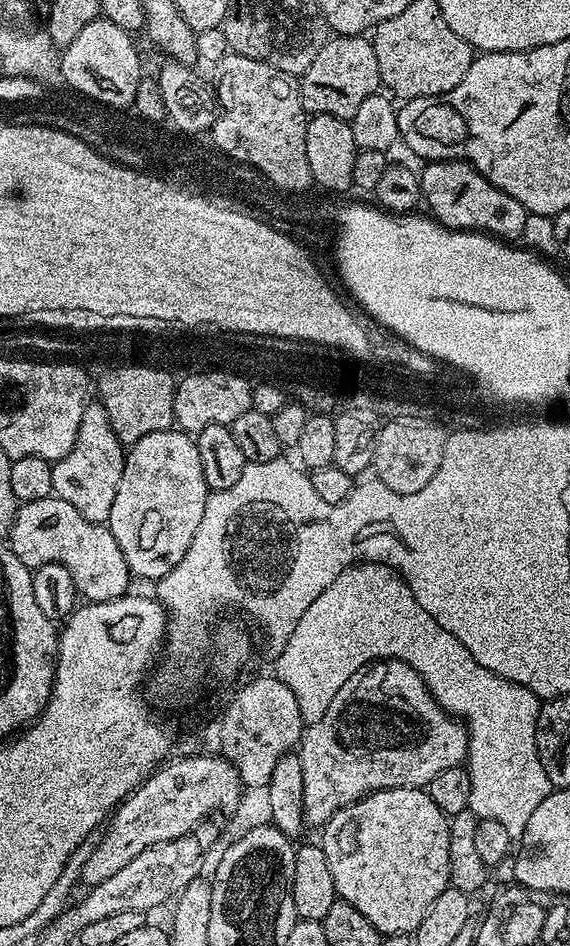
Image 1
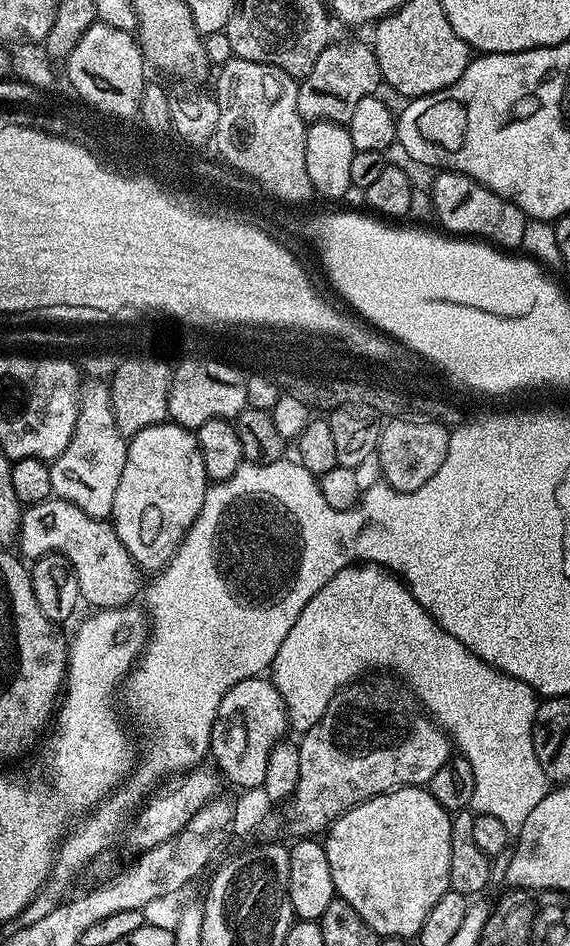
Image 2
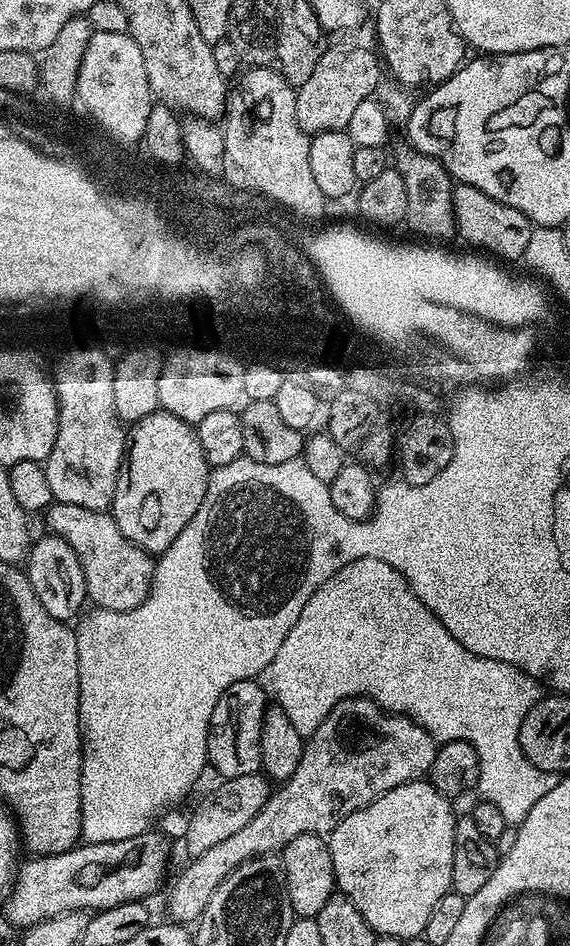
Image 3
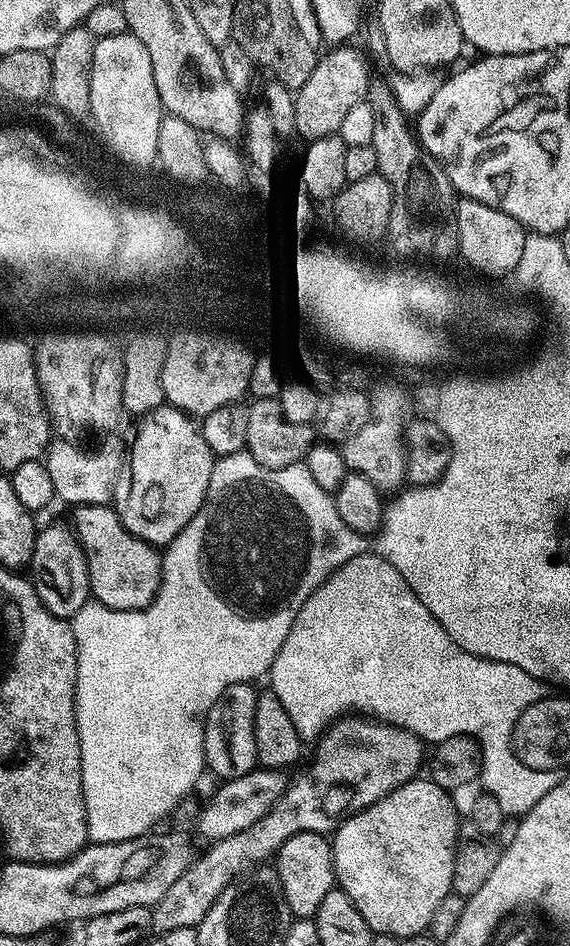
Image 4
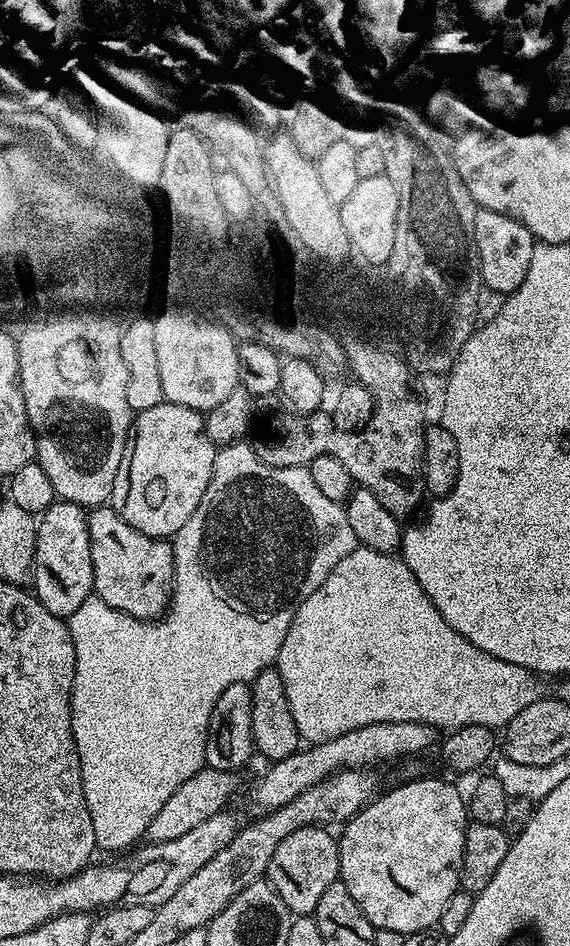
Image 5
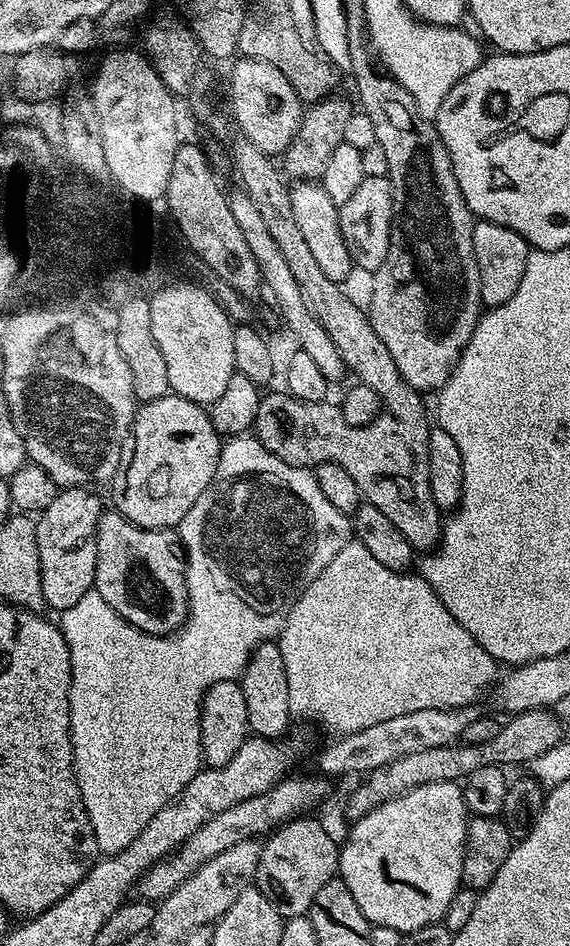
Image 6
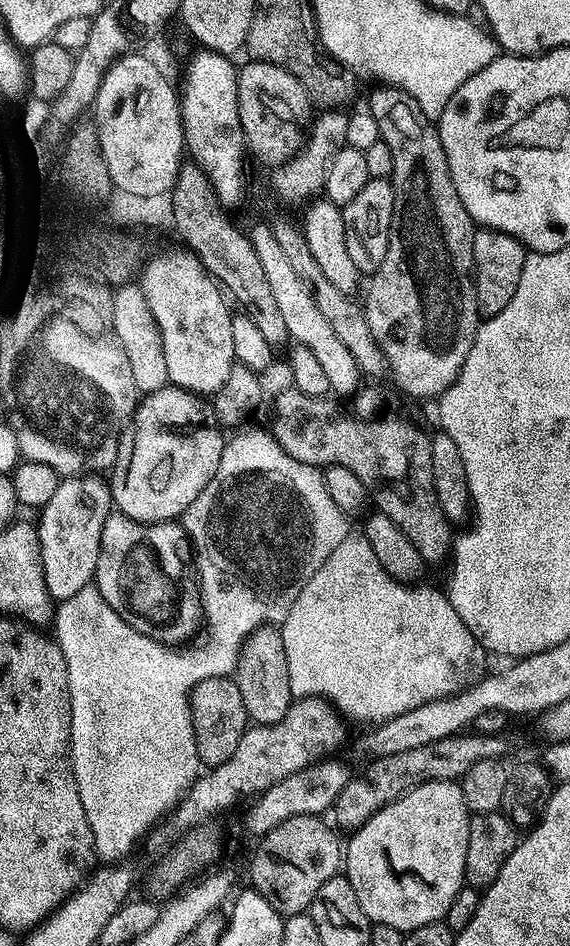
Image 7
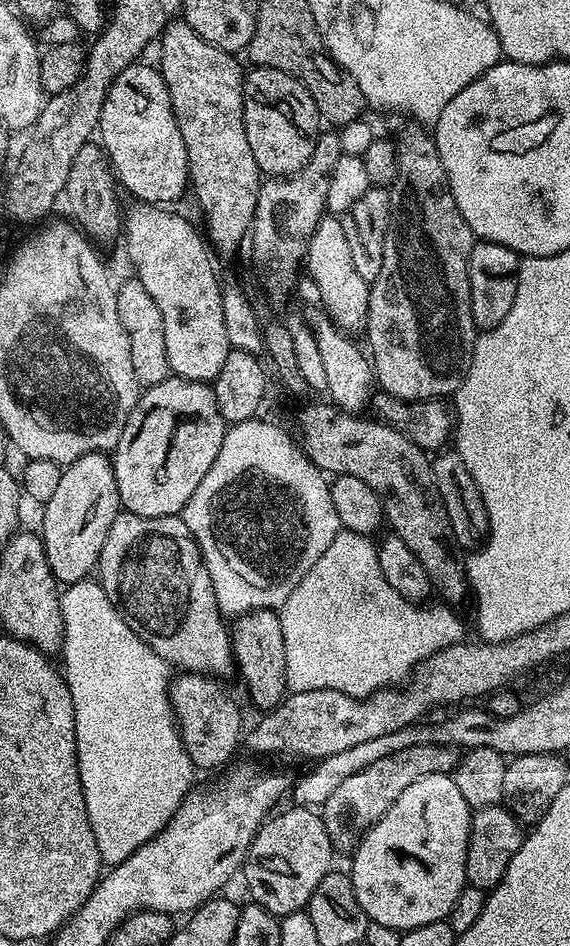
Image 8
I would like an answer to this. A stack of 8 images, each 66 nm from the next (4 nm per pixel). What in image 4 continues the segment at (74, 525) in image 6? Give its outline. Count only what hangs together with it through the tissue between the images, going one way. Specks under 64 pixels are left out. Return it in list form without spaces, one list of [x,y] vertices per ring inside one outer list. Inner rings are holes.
[[[52,524],[37,533],[30,572],[40,601],[55,617],[70,620],[91,597],[84,549],[69,527]]]

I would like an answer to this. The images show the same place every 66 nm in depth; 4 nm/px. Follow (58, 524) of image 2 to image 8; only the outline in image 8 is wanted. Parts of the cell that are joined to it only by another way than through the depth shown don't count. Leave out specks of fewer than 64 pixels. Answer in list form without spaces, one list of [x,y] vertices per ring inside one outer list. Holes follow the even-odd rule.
[[[121,510],[106,534],[98,563],[98,579],[104,587],[104,594],[118,605],[130,630],[134,630],[134,634],[138,634],[138,638],[146,642],[146,646],[150,646],[150,650],[154,650],[154,654],[162,657],[173,669],[202,672],[216,678],[233,675],[230,628],[216,601],[212,579],[204,565],[204,556],[183,518],[136,516]]]

